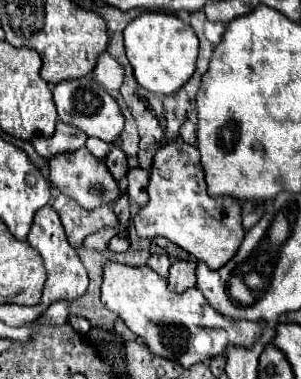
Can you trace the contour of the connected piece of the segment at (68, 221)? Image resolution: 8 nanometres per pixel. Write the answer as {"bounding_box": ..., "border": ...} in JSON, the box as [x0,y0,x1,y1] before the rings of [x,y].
{"bounding_box":[51,193,127,249],"border":[[[57,193],[51,201],[63,221],[63,227],[65,227],[65,235],[69,239],[69,245],[73,249],[79,249],[83,239],[103,227],[113,227],[117,229],[117,235],[119,237],[127,237],[127,229],[119,223],[119,217],[115,215],[113,211],[113,203],[111,205],[101,205],[97,209],[83,209],[79,207],[73,199]]]}

